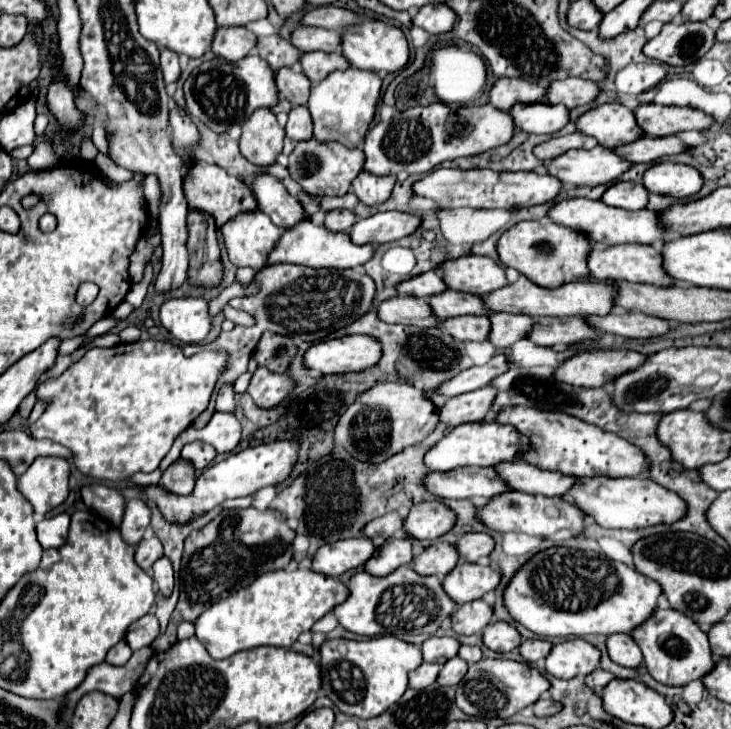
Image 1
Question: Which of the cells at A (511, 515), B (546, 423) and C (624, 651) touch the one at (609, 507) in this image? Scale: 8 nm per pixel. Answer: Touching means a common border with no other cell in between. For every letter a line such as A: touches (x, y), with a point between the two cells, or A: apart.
A: touches (576, 507)
B: touches (610, 476)
C: apart

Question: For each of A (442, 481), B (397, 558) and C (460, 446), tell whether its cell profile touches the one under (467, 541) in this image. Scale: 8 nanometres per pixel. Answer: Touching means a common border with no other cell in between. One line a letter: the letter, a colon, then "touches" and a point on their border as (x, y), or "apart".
A: apart
B: apart
C: apart

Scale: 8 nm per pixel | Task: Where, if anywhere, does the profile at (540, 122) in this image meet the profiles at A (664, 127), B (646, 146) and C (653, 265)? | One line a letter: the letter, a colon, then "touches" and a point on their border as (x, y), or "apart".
A: apart
B: apart
C: apart

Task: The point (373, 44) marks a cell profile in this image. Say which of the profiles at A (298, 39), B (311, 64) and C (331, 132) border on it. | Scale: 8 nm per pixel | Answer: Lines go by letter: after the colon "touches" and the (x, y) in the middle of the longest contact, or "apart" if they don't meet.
A: touches (339, 42)
B: touches (345, 58)
C: touches (366, 69)

